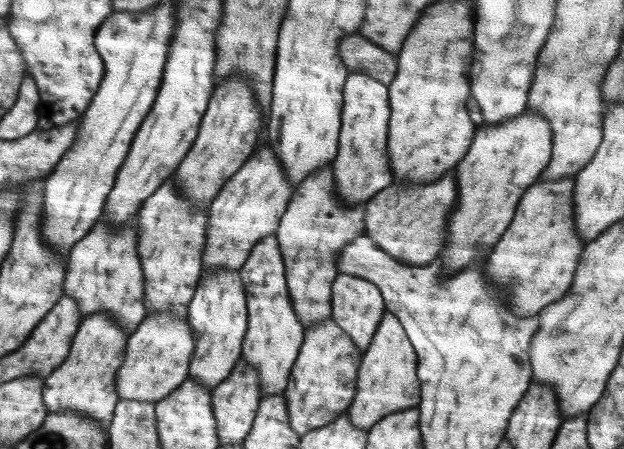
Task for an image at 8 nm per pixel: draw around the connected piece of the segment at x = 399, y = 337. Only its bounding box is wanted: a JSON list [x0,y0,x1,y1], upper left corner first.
[347,309,421,431]

